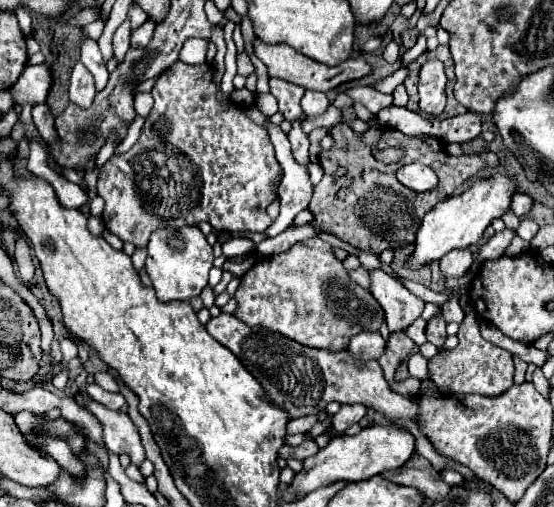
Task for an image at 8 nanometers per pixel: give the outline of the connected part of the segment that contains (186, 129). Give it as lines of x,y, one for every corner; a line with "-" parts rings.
176,61
162,73
152,91
154,107
144,121
140,139
124,155
112,157
100,171
98,195
106,201
102,213
106,227
122,241
132,241
136,247
144,247
154,229
176,229
182,225
196,225
200,221
208,221
222,233
264,233
272,225
266,207
278,197
276,181
282,175
268,131
252,123
234,103
220,105
216,101
212,67
206,63
186,65

